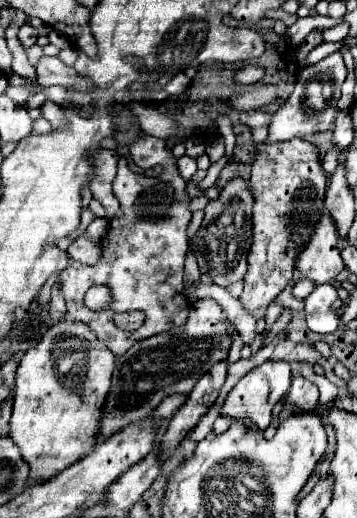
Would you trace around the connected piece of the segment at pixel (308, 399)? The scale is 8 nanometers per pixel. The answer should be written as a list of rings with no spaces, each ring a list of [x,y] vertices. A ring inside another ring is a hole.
[[[296,376],[290,386],[290,392],[286,394],[286,398],[282,402],[296,404],[300,410],[312,412],[318,404],[318,386],[304,376]]]

